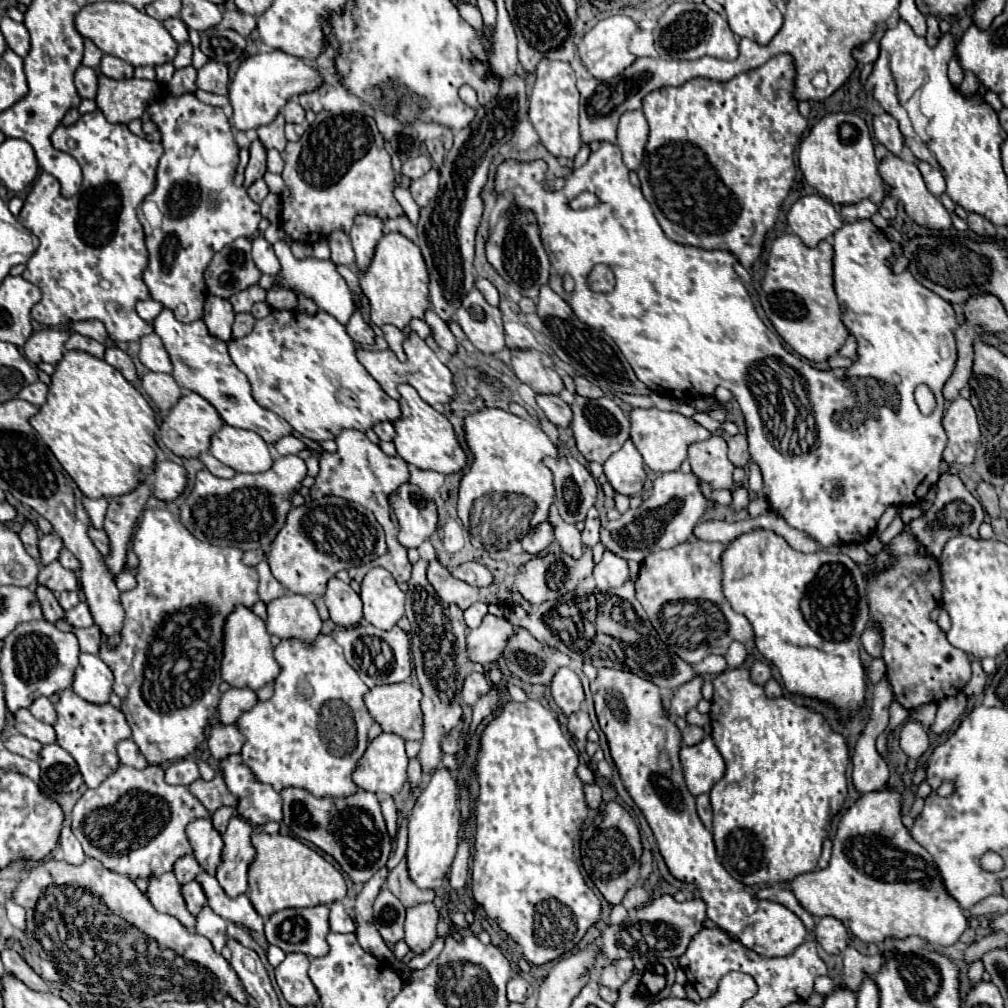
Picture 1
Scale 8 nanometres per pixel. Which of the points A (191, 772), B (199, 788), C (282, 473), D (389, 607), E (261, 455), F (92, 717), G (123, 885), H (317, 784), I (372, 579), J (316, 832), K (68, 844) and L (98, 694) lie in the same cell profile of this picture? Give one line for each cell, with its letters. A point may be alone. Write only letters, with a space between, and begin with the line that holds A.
A
B
C
D I
E
F
G
H
J
K
L

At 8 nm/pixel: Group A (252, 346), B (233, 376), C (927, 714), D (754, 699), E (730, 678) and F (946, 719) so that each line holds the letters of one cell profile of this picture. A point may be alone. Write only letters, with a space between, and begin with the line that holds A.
A
B
C
D E
F

